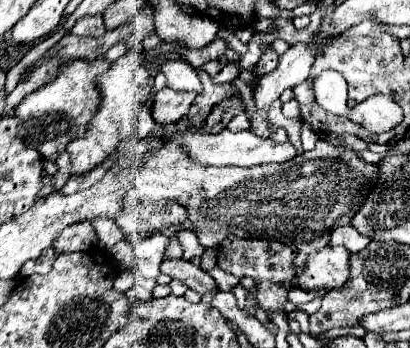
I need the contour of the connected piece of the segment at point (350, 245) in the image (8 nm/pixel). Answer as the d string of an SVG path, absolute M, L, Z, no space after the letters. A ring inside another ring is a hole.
M351 224L347 226L341 226L341 228L335 228L335 232L331 234L331 246L345 246L351 254L363 250L367 244L369 244L369 238L359 234Z

